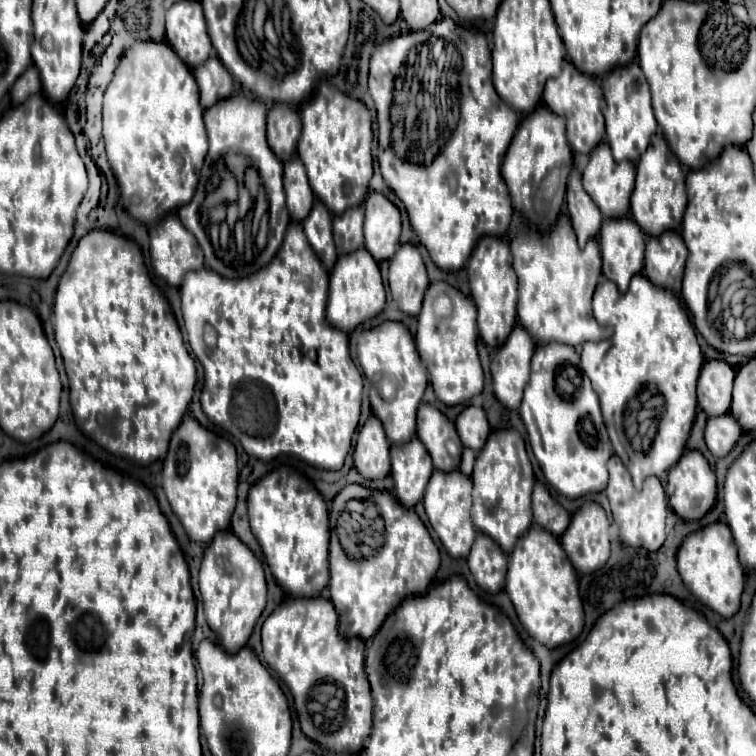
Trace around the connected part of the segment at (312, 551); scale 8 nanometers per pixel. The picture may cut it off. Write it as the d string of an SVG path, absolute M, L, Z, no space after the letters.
M279 466L249 490L247 504L251 532L277 584L293 598L321 596L321 590L329 584L329 508L325 510L325 500L315 486L291 468Z

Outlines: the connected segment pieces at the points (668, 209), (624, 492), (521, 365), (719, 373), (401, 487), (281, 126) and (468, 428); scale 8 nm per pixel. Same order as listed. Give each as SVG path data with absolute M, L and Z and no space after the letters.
M655 134L649 142L649 148L637 164L637 182L631 196L631 218L639 228L649 236L661 236L667 230L677 232L683 222L683 212L687 208L685 192L685 170L675 154L669 150L665 138Z
M611 456L611 460L607 462L607 470L609 470L609 486L607 486L605 494L611 504L613 522L619 526L621 542L631 548L645 548L649 552L657 552L663 546L665 536L667 536L667 532L665 532L667 496L665 496L665 488L661 486L659 478L655 478L655 476L647 478L643 490L635 490L627 468L621 464L621 460L617 456Z
M515 326L503 348L491 354L493 390L497 400L509 410L517 410L523 400L523 390L529 384L533 352L535 342L529 332Z
M711 360L703 364L697 398L699 408L707 416L723 416L731 408L731 388L733 388L735 370L723 360Z
M417 438L403 446L391 446L391 478L395 482L393 496L397 496L399 504L413 508L423 498L431 474L431 456L427 456L427 450Z
M275 104L267 118L267 144L271 152L287 162L293 158L301 132L301 116L287 104Z
M479 406L465 408L455 420L455 428L457 428L457 434L463 442L463 446L471 448L475 454L483 448L489 432L491 432L487 416L485 416L483 408L479 408Z

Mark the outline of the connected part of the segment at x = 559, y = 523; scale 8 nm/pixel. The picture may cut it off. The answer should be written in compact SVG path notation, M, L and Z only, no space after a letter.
M537 482L533 490L533 518L535 524L539 524L557 538L567 530L567 524L571 522L571 516L557 500L553 500L553 496L547 492L547 488L541 482Z

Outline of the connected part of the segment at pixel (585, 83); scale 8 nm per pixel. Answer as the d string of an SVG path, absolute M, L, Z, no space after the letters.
M565 62L563 70L557 78L547 80L543 92L545 106L555 112L557 116L565 118L567 126L567 140L573 152L589 156L591 150L603 142L605 138L605 118L603 118L603 90L599 82L591 76L581 74L573 64Z

